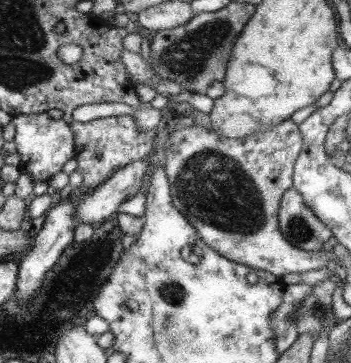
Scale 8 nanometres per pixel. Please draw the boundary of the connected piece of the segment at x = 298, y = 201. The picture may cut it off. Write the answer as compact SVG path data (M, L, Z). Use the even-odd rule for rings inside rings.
M294 188L281 199L278 220L282 234L296 248L306 252L321 250L324 242L334 236L334 232L306 206L304 198Z

